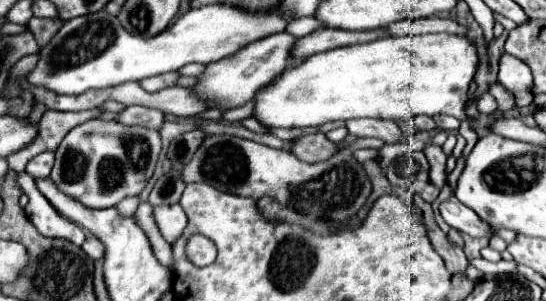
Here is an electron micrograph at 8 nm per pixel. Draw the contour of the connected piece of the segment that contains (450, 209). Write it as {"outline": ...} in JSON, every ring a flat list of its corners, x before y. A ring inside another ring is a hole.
{"outline":[[450,197,440,203,440,215,450,227,458,229,464,241,463,250,466,257,470,255,470,249,478,249,478,255,474,257,479,257,481,249,488,246,490,240,490,231,480,221,480,217,472,209,464,207,456,197]]}

